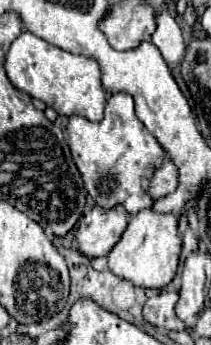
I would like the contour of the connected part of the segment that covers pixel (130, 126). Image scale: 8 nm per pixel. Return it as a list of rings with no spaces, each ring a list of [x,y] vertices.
[[[128,93],[110,95],[106,101],[104,119],[98,123],[72,115],[66,131],[72,159],[82,175],[84,189],[98,207],[108,211],[122,205],[130,217],[146,207],[152,207],[154,199],[148,195],[148,179],[152,179],[152,171],[164,163],[166,151],[136,117],[134,99]]]

